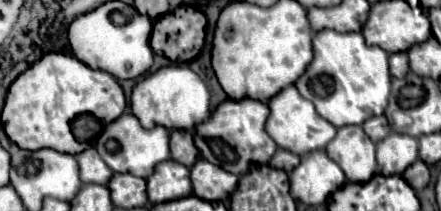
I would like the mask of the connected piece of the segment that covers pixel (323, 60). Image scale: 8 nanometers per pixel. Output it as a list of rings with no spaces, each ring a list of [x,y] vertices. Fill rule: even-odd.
[[[330,29],[318,31],[312,37],[314,59],[308,65],[306,73],[296,81],[302,97],[314,101],[320,117],[326,117],[334,127],[344,125],[362,125],[364,119],[382,115],[388,105],[390,95],[390,71],[388,71],[388,53],[376,45],[366,45],[362,33],[336,33]],[[316,77],[328,77],[330,85],[326,93],[312,89]]]

